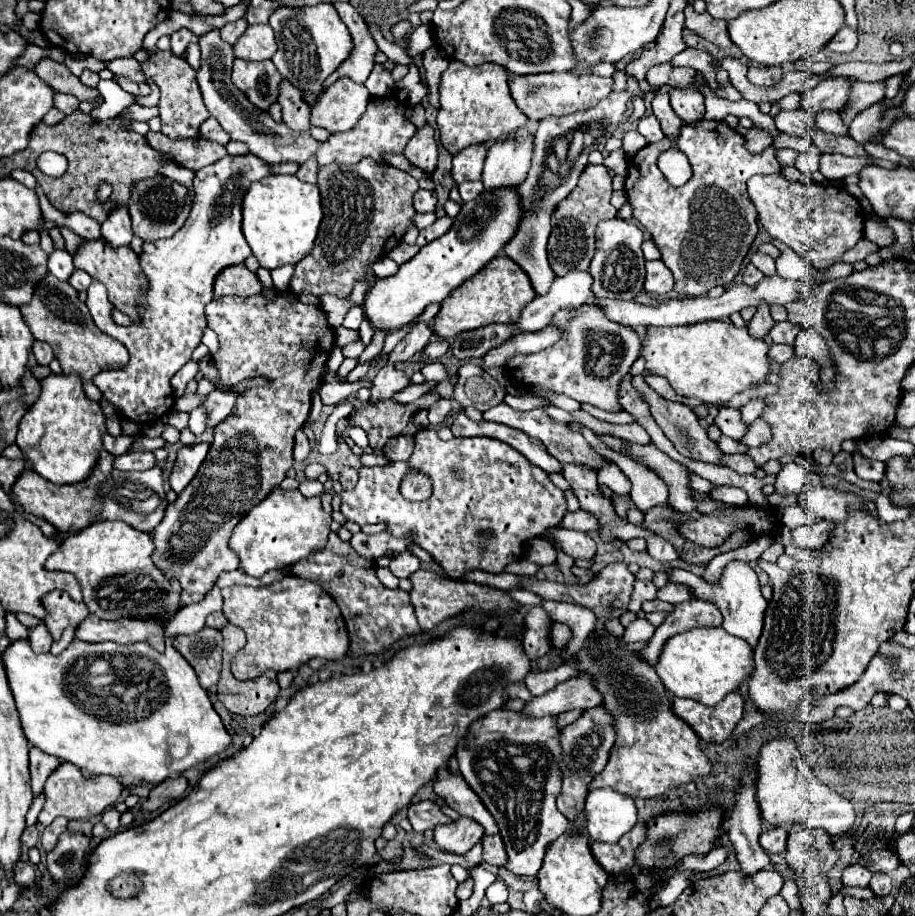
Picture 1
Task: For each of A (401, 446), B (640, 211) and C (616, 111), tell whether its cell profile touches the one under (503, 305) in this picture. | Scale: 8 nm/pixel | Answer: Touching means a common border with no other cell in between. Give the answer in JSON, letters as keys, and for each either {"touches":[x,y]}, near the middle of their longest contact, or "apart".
{"A":"apart","B":"apart","C":{"touches":[522,270]}}

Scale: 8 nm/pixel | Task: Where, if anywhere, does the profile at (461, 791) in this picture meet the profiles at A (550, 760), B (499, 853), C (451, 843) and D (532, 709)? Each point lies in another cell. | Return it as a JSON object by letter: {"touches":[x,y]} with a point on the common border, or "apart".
{"A":{"touches":[481,801]},"B":{"touches":[492,835]},"C":{"touches":[475,821]},"D":"apart"}

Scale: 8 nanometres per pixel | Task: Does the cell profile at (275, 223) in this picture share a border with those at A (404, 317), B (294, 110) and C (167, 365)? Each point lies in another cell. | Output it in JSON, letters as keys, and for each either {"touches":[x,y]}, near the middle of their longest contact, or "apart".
{"A":"apart","B":"apart","C":{"touches":[242,213]}}

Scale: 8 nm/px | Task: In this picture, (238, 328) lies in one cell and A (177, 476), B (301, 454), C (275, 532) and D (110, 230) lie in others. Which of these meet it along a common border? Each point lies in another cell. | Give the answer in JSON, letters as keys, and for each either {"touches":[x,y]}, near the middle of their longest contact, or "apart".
{"A":{"touches":[197,470]},"B":{"touches":[293,445]},"C":{"touches":[239,522]},"D":"apart"}

